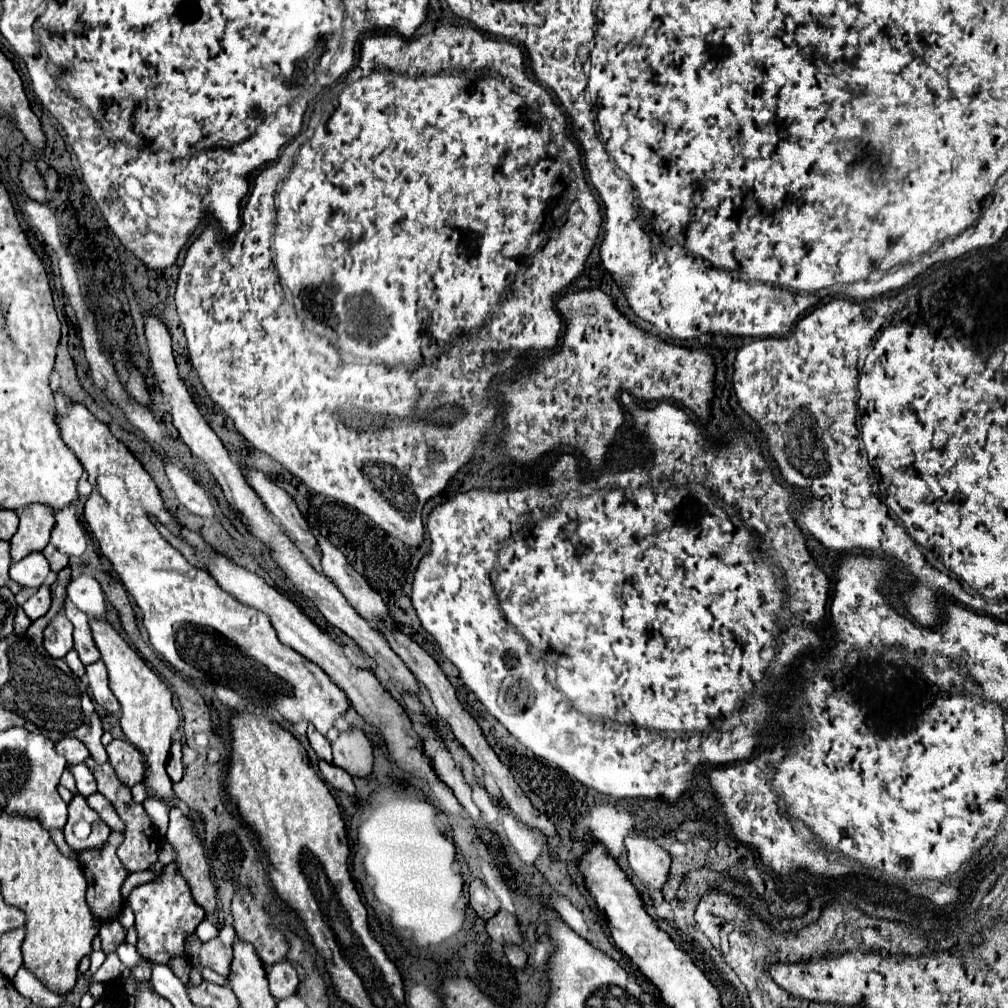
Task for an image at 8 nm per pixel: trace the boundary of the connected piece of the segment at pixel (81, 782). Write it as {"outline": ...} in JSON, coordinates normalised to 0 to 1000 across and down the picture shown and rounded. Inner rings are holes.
{"outline":[[[75,758],[71,760],[71,768],[75,772],[75,782],[81,790],[89,790],[95,786],[95,774],[93,774],[93,768],[91,764],[85,760],[85,758]]]}

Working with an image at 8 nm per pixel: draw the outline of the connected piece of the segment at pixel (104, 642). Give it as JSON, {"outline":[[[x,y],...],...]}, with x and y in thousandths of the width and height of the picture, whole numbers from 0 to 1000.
{"outline":[[[89,613],[89,625],[101,649],[101,657],[105,659],[109,669],[109,685],[121,700],[119,720],[129,738],[133,738],[145,752],[147,766],[143,778],[149,790],[159,794],[169,794],[173,786],[171,786],[171,774],[165,768],[165,754],[171,730],[179,720],[179,708],[171,698],[171,687],[159,675],[159,671],[137,651],[137,647],[127,641],[127,637],[117,629],[117,625],[113,625],[113,621],[105,613]]]}

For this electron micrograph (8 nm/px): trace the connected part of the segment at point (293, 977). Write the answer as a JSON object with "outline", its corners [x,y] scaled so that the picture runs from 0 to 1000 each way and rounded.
{"outline":[[[280,952],[280,954],[272,956],[266,964],[266,972],[268,972],[268,984],[276,992],[284,990],[284,988],[290,988],[294,984],[294,978],[298,976],[296,964],[286,952]]]}

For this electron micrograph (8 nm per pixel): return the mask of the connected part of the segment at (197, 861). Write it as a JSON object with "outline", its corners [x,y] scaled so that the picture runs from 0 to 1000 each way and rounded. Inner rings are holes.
{"outline":[[[177,800],[169,804],[169,819],[165,831],[177,845],[175,857],[185,869],[192,893],[206,907],[210,907],[214,899],[214,879],[208,869],[208,857],[202,847],[200,833],[192,821],[192,813],[187,812]]]}

